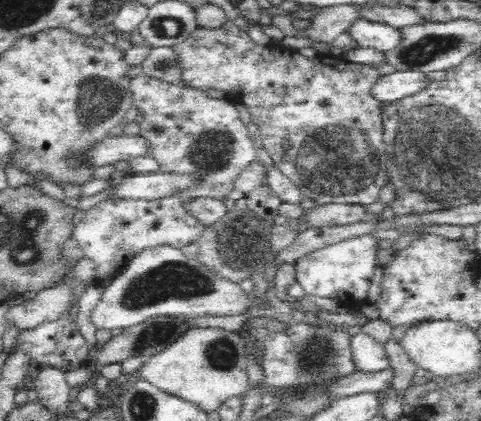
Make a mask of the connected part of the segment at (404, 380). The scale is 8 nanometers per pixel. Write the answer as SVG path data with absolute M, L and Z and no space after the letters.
M389 337L384 349L395 373L391 387L396 391L408 389L408 386L421 377L419 369L394 338Z

